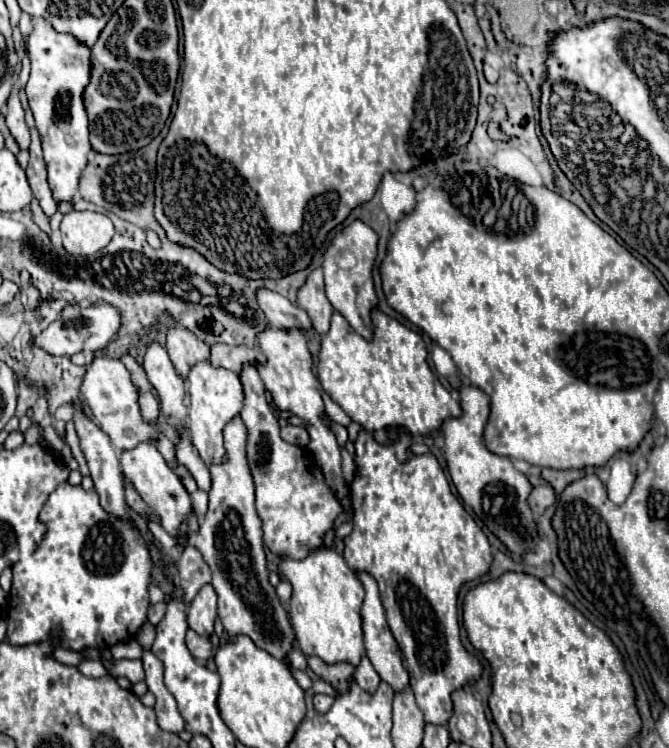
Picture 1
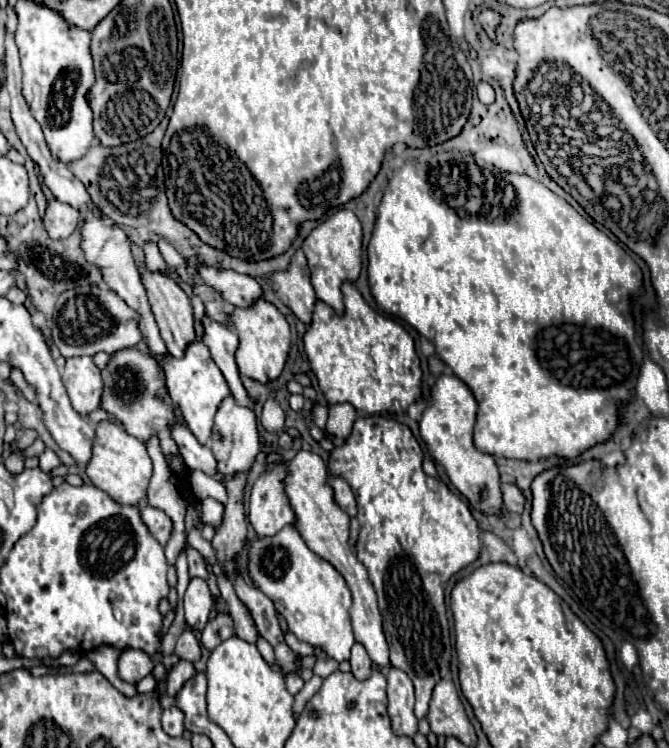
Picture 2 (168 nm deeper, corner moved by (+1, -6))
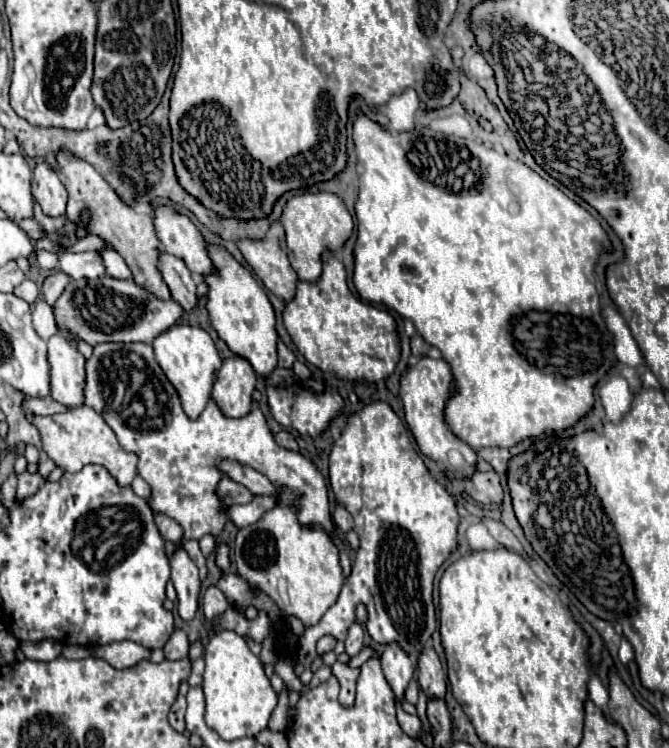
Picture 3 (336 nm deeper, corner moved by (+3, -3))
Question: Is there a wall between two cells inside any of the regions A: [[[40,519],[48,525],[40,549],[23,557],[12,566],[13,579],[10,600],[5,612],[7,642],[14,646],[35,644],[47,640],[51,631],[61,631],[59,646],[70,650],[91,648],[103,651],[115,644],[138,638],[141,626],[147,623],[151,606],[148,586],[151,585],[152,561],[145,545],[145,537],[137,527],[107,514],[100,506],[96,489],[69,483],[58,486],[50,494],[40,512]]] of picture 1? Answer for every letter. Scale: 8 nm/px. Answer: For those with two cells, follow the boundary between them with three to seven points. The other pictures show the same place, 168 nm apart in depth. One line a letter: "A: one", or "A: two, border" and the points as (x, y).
A: one

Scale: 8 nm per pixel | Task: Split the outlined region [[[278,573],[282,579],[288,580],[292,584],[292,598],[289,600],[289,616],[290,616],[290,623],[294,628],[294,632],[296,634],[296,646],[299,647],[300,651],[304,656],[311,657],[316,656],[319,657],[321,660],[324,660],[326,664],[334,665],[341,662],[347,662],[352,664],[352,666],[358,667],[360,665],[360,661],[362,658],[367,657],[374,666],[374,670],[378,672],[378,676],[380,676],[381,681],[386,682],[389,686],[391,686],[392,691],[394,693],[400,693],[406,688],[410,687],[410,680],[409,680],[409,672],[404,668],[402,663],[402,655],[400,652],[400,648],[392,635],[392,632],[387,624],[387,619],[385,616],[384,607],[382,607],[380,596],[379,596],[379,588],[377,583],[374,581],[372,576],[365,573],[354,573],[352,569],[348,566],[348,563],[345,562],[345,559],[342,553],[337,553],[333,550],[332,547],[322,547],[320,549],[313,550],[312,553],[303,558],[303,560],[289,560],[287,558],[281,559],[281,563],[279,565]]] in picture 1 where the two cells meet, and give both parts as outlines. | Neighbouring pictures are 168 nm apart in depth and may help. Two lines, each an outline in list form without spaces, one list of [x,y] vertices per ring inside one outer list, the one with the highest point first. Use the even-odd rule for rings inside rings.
[[[322,547],[313,550],[303,560],[283,558],[277,569],[280,577],[292,584],[292,598],[288,605],[289,616],[296,634],[295,645],[299,647],[302,654],[306,657],[319,657],[330,665],[347,662],[358,667],[362,658],[367,657],[361,615],[365,590],[358,574],[350,569],[342,553],[337,553],[332,547]]]
[[[359,573],[358,578],[362,585],[364,585],[365,590],[361,615],[367,658],[372,663],[372,666],[374,666],[374,670],[378,672],[381,681],[391,686],[394,693],[400,693],[410,687],[409,672],[404,668],[400,648],[388,627],[384,607],[382,607],[380,601],[378,585],[369,574]]]

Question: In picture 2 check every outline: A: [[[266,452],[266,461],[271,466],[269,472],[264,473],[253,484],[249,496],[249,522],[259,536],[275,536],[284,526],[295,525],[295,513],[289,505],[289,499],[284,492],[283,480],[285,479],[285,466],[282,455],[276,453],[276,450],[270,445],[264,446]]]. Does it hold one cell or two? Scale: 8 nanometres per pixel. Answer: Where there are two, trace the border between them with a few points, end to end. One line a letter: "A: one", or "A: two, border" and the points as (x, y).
A: one

